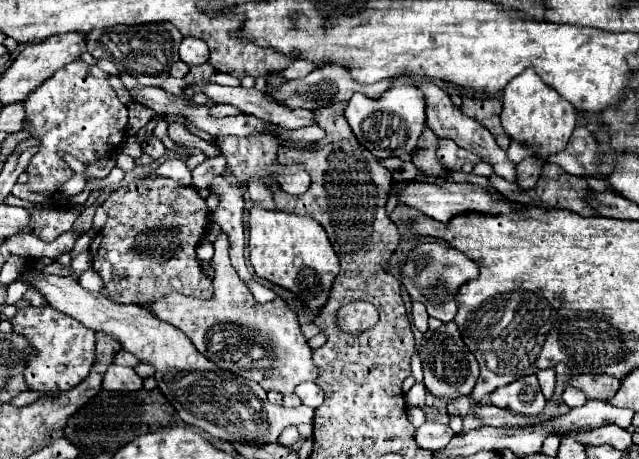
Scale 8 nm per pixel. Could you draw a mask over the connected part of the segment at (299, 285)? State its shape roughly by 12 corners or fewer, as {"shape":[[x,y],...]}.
{"shape":[[250,210],[258,278],[310,312],[328,302],[340,262],[308,216]]}

